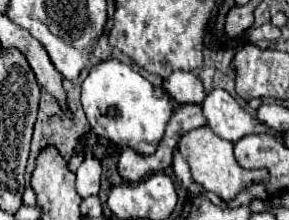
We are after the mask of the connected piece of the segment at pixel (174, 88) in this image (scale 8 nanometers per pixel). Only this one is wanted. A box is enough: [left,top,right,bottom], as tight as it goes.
[163,70,205,104]

